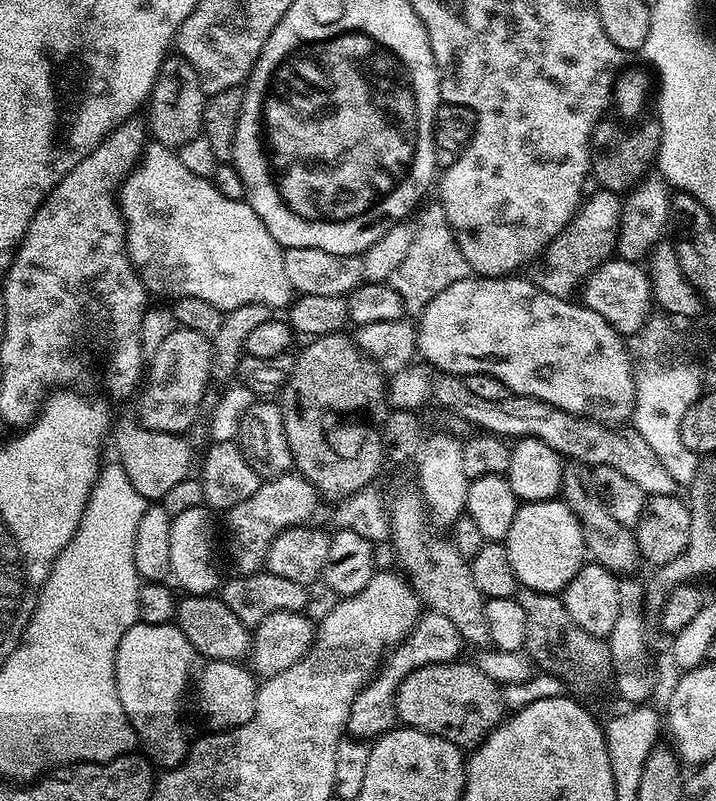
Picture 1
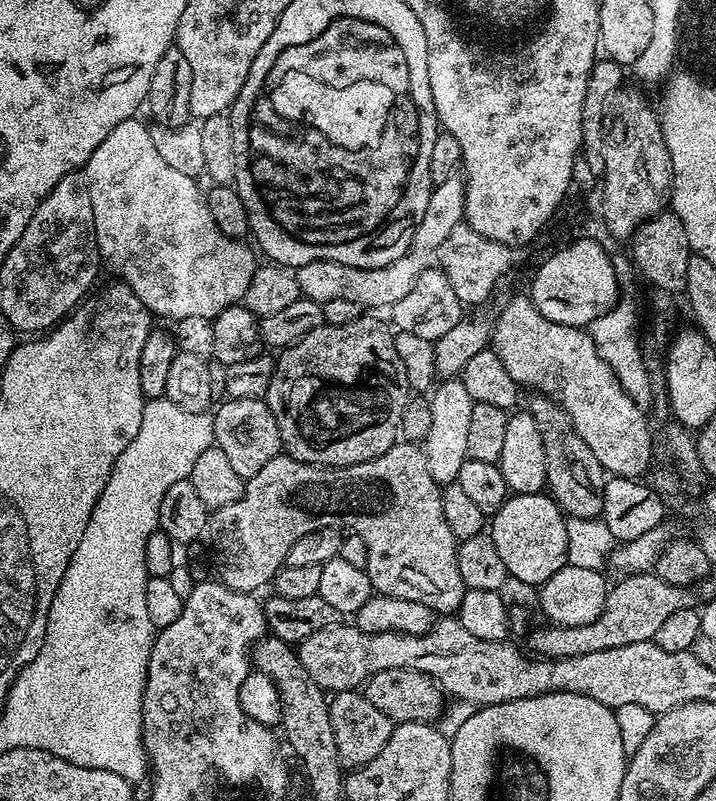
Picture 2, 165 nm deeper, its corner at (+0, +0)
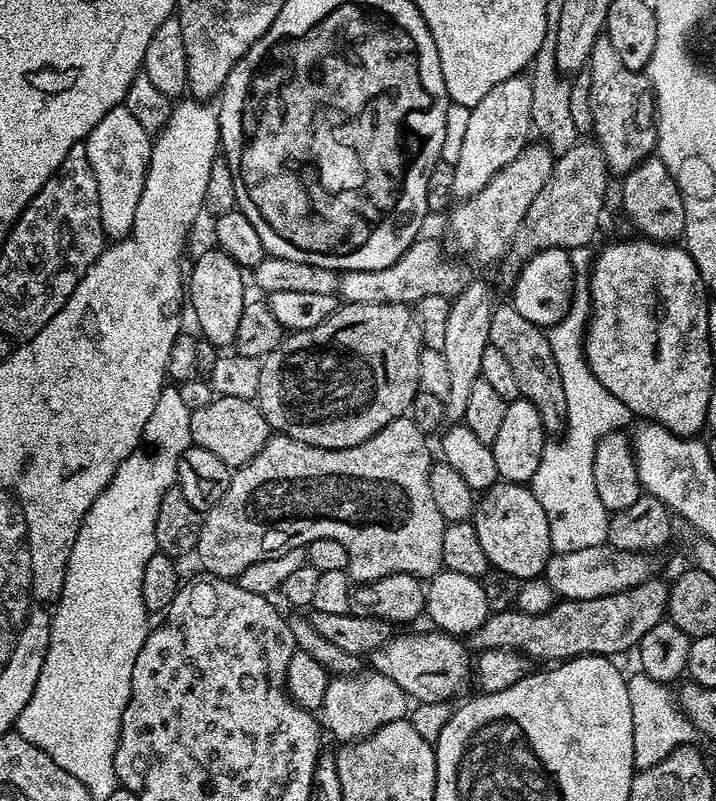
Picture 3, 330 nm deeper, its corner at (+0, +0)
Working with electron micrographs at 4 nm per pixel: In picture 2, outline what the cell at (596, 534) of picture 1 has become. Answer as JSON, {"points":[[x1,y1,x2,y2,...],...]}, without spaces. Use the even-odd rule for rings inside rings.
{"points":[[536,394,533,397,533,400,526,404,526,408,532,413,538,430,542,434,542,442,546,450,547,491,556,501,556,505,560,507,565,517,573,520,595,520,603,517,604,481,606,479,604,467,598,462,598,458,594,458,594,450,590,450,590,446,586,446,586,442,578,434,578,430,574,430,566,410,562,410,558,404,543,394]]}

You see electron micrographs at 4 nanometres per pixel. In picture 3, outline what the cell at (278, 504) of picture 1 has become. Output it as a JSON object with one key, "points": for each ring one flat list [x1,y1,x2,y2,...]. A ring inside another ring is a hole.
{"points":[[402,415,394,422,390,422,378,434,374,434,366,442,349,448,319,448,310,446,306,442,298,442,289,436,279,434,269,435,268,441,258,450,258,454,250,462,232,473,230,486,226,486,226,494,214,502,214,506,202,516,202,530,198,534,198,542,194,553,195,559,200,559,200,564,205,573,210,576,221,576,225,582,239,578,246,566,254,566,254,562,266,562,266,558,278,558,278,554,286,554,286,550,295,548,307,549,310,542,318,538,334,538,346,546,348,555,349,576,357,585,369,584,378,578,386,578,390,574,410,574,421,578,431,578,444,568,442,562,442,534,444,533,445,520,438,514,438,506,430,494,430,470,434,463,434,452,428,449,429,437,407,416]]}

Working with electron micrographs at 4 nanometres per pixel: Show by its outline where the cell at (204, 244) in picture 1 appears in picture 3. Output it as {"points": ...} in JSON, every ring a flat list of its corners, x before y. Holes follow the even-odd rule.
{"points":[[121,106,110,110,110,114,106,114,106,118,102,118,98,126,94,126,83,143,90,170,94,170,94,178,98,182,98,206,105,237,113,241,123,240,132,230,132,210,138,206,138,198,142,194,153,137,142,130,138,118,134,118,128,108]]}

